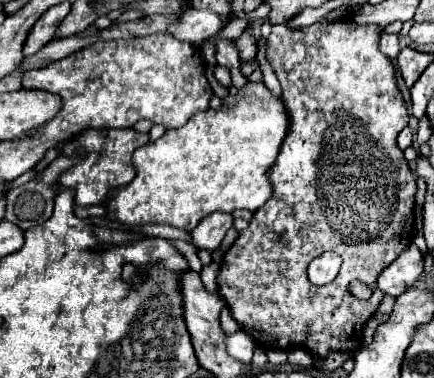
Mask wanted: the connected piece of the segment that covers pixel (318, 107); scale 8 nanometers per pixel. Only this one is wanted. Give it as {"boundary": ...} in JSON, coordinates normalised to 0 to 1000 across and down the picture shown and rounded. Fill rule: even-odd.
{"boundary":[[[779,48],[779,53],[760,53],[760,58],[742,53],[742,58],[728,58],[728,63],[719,63],[710,74],[696,74],[696,79],[668,74],[668,53],[654,58],[654,63],[641,63],[641,69],[627,69],[627,90],[618,101],[618,164],[627,169],[627,180],[631,180],[645,222],[650,222],[650,275],[659,280],[668,333],[664,333],[664,354],[659,354],[659,365],[650,376],[650,386],[645,386],[645,402],[636,413],[631,434],[613,455],[622,466],[618,476],[627,487],[627,524],[618,524],[608,534],[608,545],[599,545],[585,561],[585,571],[576,582],[576,598],[562,614],[553,614],[548,635],[516,672],[516,698],[512,698],[507,725],[502,725],[502,772],[516,788],[521,810],[530,815],[535,841],[558,862],[558,873],[571,889],[581,889],[585,905],[608,915],[608,926],[622,926],[622,915],[641,915],[645,926],[668,926],[664,915],[700,910],[719,937],[728,937],[737,947],[747,947],[760,926],[797,926],[797,931],[825,926],[829,910],[834,910],[834,868],[839,868],[843,847],[871,815],[871,804],[876,804],[885,778],[880,772],[857,772],[862,799],[839,799],[839,794],[820,788],[806,772],[806,751],[816,741],[829,741],[853,767],[862,767],[857,751],[862,751],[871,720],[880,720],[880,709],[889,709],[949,640],[949,624],[954,624],[959,476],[954,476],[954,460],[945,455],[940,423],[931,418],[926,397],[908,381],[917,349],[940,333],[940,296],[935,296],[931,265],[926,265],[926,254],[922,254],[922,243],[912,233],[908,175],[903,175],[899,153],[876,138],[876,122],[871,122],[876,116],[876,95],[880,95],[880,74],[876,69],[820,63],[820,58],[806,58],[802,48]],[[747,661],[765,661],[765,667],[783,672],[788,677],[788,709],[783,709],[783,720],[779,720],[770,746],[760,746],[751,757],[724,757],[724,751],[710,746],[705,709],[710,709],[714,688],[724,677],[737,677]]]}

